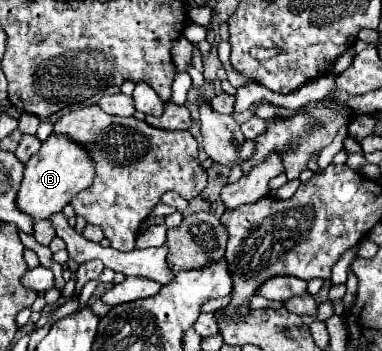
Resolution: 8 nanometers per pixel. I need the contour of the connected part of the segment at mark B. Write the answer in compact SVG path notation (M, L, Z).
M53 132L41 144L39 152L33 154L25 164L25 176L17 198L19 210L33 218L49 218L51 214L63 210L63 206L69 204L77 192L85 190L93 182L93 178L95 166L93 160L89 158L89 152L69 136Z

